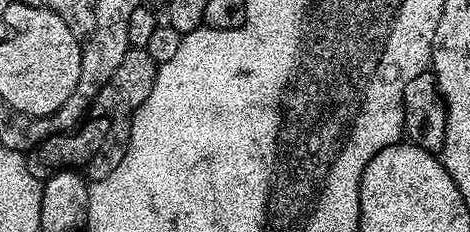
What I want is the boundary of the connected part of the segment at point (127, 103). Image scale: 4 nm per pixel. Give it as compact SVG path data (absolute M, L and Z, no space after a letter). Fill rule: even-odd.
M96 96L90 101L86 119L79 127L39 141L34 157L47 170L75 170L92 182L106 178L110 170L122 162L132 129L132 116L142 105L141 100L100 100Z

